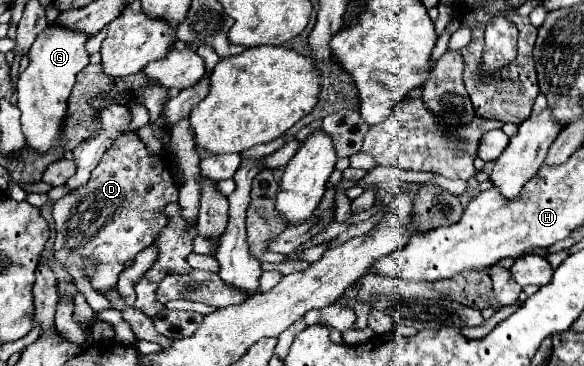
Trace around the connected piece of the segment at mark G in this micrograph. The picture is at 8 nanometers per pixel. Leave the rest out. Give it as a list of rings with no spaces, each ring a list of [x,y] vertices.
[[[49,24],[29,50],[29,66],[17,78],[17,96],[25,140],[37,152],[47,152],[61,138],[61,126],[67,116],[67,98],[75,84],[75,76],[89,64],[85,40],[87,36],[83,32]]]

